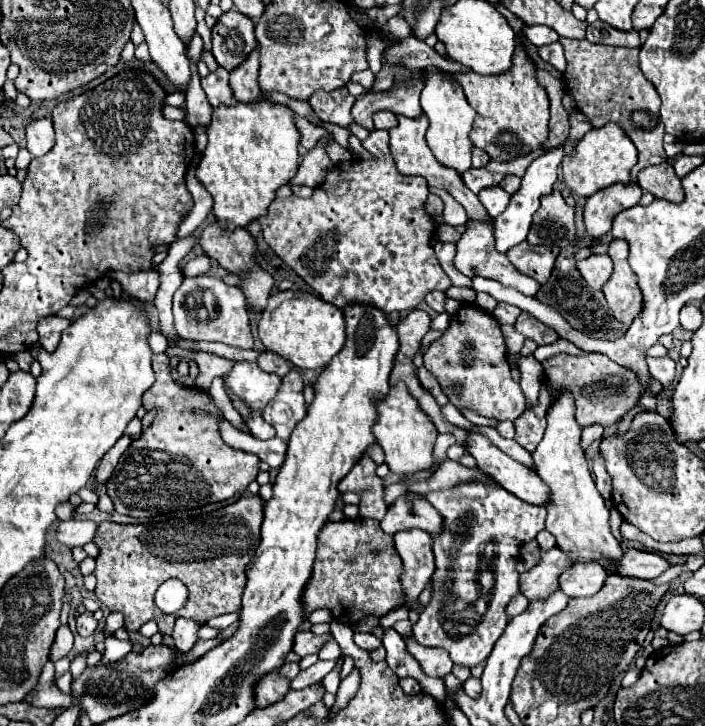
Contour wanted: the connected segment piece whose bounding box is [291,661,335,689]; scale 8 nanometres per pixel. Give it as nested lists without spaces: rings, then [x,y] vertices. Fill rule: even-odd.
[[[317,661],[309,669],[301,671],[295,681],[291,681],[291,689],[303,689],[303,687],[309,687],[309,685],[321,681],[333,667],[335,667],[335,663],[331,663],[331,661]]]

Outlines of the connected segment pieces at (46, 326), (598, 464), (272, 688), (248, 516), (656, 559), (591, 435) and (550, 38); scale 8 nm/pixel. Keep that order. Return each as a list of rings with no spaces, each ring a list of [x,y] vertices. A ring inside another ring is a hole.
[[[49,315],[49,317],[43,317],[39,323],[37,323],[37,333],[39,333],[39,343],[45,351],[53,353],[59,345],[59,339],[61,339],[61,333],[67,329],[67,325],[71,325],[69,319],[61,319],[57,315]]]
[[[597,453],[597,457],[593,459],[593,475],[595,475],[597,491],[603,495],[605,503],[611,501],[612,481],[609,473],[607,473],[607,469],[605,469],[605,461],[603,461],[601,453]]]
[[[267,673],[267,677],[261,677],[259,685],[255,685],[255,703],[257,707],[267,707],[283,699],[283,695],[289,691],[289,681],[279,673]]]
[[[243,493],[239,501],[225,505],[221,509],[215,509],[211,513],[203,515],[187,515],[181,513],[181,517],[175,517],[175,521],[161,521],[151,525],[119,525],[113,521],[99,523],[99,529],[95,533],[95,545],[99,547],[95,577],[97,587],[95,595],[101,603],[105,603],[111,611],[121,611],[125,615],[125,629],[137,631],[147,621],[157,621],[159,631],[163,635],[173,633],[173,625],[177,617],[193,617],[201,623],[209,621],[211,617],[223,615],[223,613],[235,613],[241,609],[241,595],[243,595],[243,581],[245,569],[255,555],[255,549],[259,545],[259,525],[263,521],[263,505],[265,501],[259,495]],[[167,579],[179,579],[189,589],[187,603],[177,613],[163,613],[155,601],[153,595],[161,583]]]
[[[625,549],[623,551],[623,559],[615,561],[611,565],[611,569],[619,575],[627,575],[627,577],[639,577],[639,579],[655,579],[659,577],[665,569],[669,569],[669,563],[657,555],[657,553],[649,553],[649,551],[637,551],[637,549]]]
[[[589,425],[589,427],[585,427],[583,429],[583,433],[581,433],[581,449],[587,449],[593,441],[597,441],[601,435],[603,435],[603,427],[601,425]]]
[[[531,25],[531,27],[523,27],[523,33],[525,37],[535,45],[535,47],[541,47],[541,45],[549,45],[549,43],[555,43],[559,41],[559,35],[551,29],[551,27],[545,27],[545,25]]]

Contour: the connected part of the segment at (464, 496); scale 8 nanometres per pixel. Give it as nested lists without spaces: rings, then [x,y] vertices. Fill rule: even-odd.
[[[467,481],[463,485],[455,485],[451,489],[431,491],[423,495],[443,517],[443,529],[439,535],[433,535],[433,553],[435,553],[435,567],[437,571],[431,577],[433,595],[429,605],[419,613],[419,621],[411,627],[411,637],[423,647],[443,647],[449,651],[455,663],[475,667],[477,663],[485,661],[501,637],[509,617],[505,607],[513,595],[519,593],[519,573],[515,569],[519,559],[521,545],[535,539],[535,535],[545,529],[545,507],[535,507],[523,503],[503,487],[491,481]],[[485,601],[485,613],[477,613],[475,603]]]

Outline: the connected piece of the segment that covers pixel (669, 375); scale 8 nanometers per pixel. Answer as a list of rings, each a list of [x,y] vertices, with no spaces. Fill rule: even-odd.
[[[647,357],[651,375],[661,383],[663,389],[669,389],[675,379],[675,361],[671,357]]]

